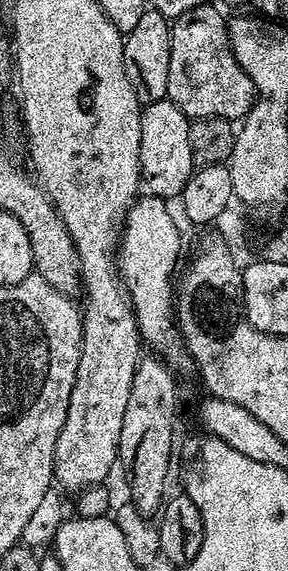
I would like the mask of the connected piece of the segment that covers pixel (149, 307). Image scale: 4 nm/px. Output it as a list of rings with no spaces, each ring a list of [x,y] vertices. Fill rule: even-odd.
[[[143,196],[136,201],[127,211],[124,245],[120,247],[117,260],[117,277],[135,313],[139,337],[146,345],[148,342],[155,352],[163,352],[159,350],[166,348],[167,337],[177,330],[177,308],[173,303],[171,277],[179,262],[179,230],[167,206],[164,199],[154,196]]]

